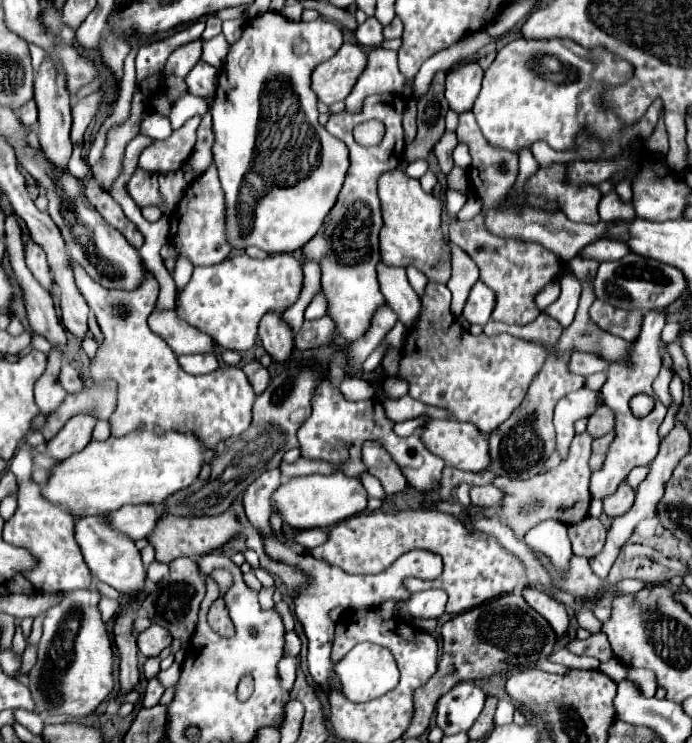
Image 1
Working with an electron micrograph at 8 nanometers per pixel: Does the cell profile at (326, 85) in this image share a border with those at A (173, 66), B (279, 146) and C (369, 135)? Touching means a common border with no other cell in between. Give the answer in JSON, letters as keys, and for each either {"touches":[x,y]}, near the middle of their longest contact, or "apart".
{"A":"apart","B":{"touches":[314,69]},"C":"apart"}

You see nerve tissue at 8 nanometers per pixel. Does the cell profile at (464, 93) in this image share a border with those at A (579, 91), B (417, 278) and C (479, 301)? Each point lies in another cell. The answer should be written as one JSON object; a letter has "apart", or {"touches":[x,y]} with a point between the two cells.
{"A":{"touches":[479,90]},"B":"apart","C":"apart"}

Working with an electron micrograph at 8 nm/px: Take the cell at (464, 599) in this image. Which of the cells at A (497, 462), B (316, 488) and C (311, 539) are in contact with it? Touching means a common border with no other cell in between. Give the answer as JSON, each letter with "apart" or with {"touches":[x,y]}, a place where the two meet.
{"A":"apart","B":{"touches":[345,518]},"C":{"touches":[323,542]}}

